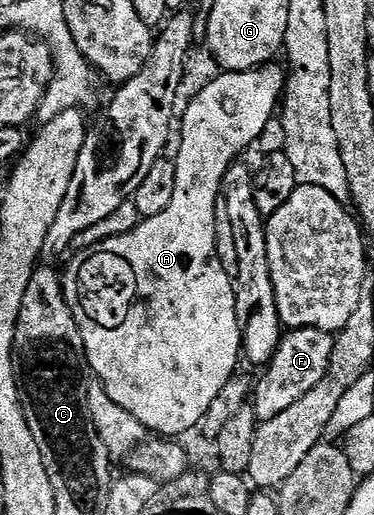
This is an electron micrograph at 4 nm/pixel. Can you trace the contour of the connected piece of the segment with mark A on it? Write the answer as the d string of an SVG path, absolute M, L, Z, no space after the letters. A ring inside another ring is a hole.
M276 64L267 66L255 66L252 70L230 70L221 72L212 84L207 85L202 92L190 100L190 106L186 114L178 122L178 134L180 130L180 151L174 154L176 171L178 172L178 188L174 188L174 200L166 207L166 212L158 212L158 216L150 216L143 219L133 230L122 236L114 236L110 240L102 240L85 250L75 251L68 262L68 267L63 267L62 281L64 283L64 295L74 312L74 320L78 320L78 328L82 332L82 340L86 348L88 358L88 369L104 385L104 391L118 404L118 408L126 408L130 416L139 420L145 431L154 433L156 436L163 436L172 440L176 434L184 434L187 430L199 427L204 421L206 412L210 408L214 396L222 392L222 384L230 380L233 374L237 373L239 362L242 362L242 343L240 340L240 325L238 324L238 312L236 311L236 297L234 296L233 275L222 268L222 264L216 255L216 225L214 224L214 212L216 202L220 199L222 180L226 172L241 157L240 154L247 146L255 147L267 123L277 113L282 102L286 74L276 67Z

